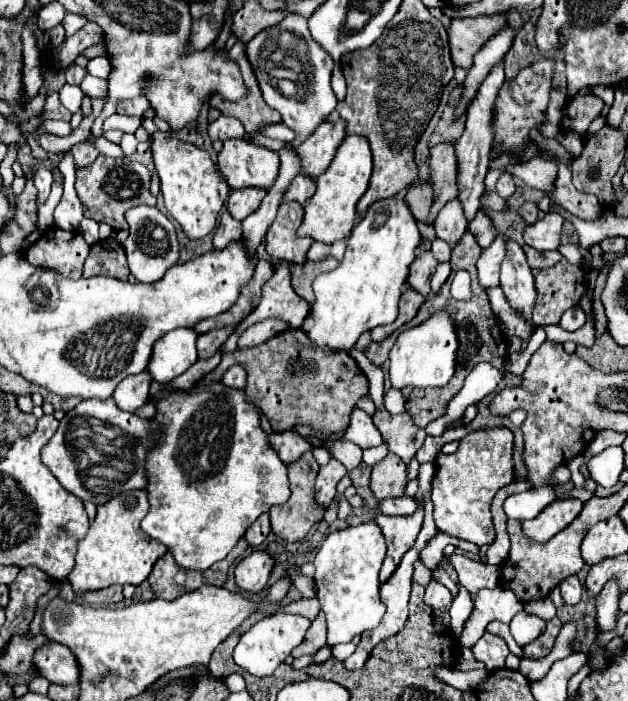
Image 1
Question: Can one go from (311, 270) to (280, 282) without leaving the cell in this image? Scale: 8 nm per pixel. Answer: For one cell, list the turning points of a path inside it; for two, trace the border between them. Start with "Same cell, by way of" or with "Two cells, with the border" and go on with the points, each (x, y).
Two cells, with the border (292, 263), (291, 271), (293, 289), (295, 290), (295, 293), (298, 294), (298, 296), (301, 296), (304, 300), (307, 300), (309, 303), (312, 304)

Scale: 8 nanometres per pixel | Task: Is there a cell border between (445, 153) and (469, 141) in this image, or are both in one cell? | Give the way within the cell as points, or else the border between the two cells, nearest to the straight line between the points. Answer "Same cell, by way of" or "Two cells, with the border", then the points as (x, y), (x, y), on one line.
Two cells, with the border (456, 142), (456, 152), (459, 166), (458, 197)

